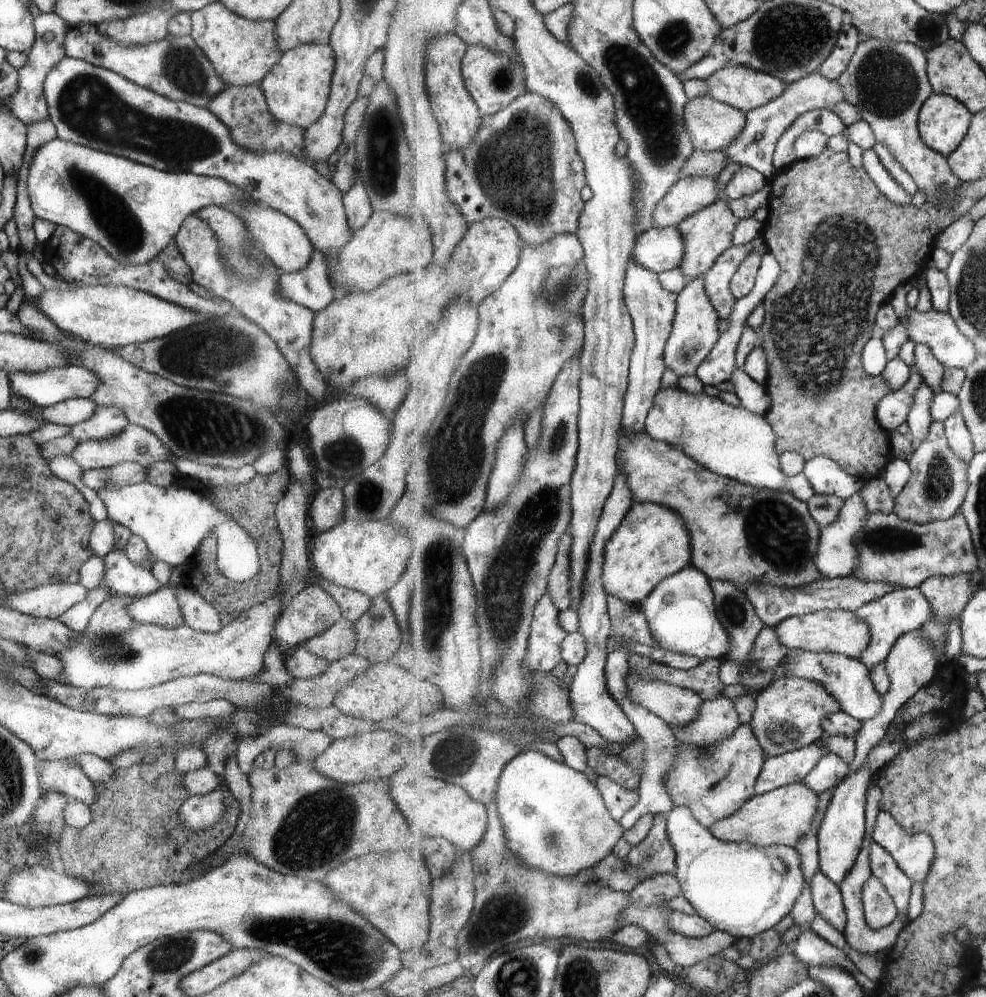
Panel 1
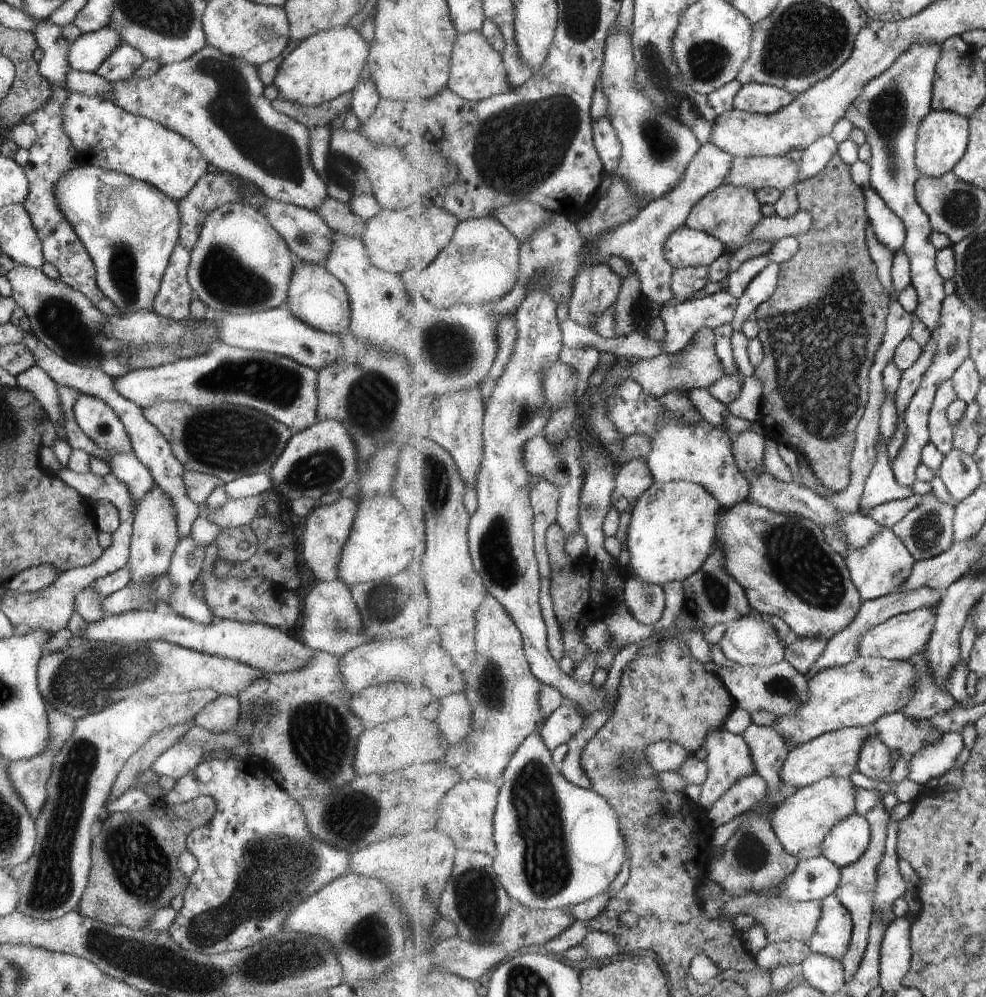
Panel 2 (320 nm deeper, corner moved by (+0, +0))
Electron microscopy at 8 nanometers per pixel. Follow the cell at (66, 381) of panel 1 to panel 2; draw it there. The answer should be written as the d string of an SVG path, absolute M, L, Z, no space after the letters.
M217 343L200 355L178 358L173 362L148 369L131 369L113 379L112 383L114 390L124 399L134 402L141 408L163 401L184 402L196 407L213 404L221 406L223 403L237 405L265 413L273 420L284 424L293 434L311 426L316 421L316 370L287 357L229 346L225 343Z

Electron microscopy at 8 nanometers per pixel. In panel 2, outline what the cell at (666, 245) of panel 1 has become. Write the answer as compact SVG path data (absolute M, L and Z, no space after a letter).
M685 225L671 234L664 253L675 269L708 267L721 258L726 248L716 236Z

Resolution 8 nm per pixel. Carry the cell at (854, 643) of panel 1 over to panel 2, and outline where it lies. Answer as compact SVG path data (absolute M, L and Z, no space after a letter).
M930 608L894 616L874 629L869 629L860 645L860 654L865 657L885 657L892 661L910 660L926 650L937 622L938 611Z

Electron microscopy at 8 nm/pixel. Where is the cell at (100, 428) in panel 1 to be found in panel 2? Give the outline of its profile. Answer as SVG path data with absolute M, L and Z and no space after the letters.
M133 452L110 453L107 464L110 472L119 480L122 480L125 486L128 486L128 491L134 500L135 514L140 498L143 498L147 490L155 485L154 480L149 474L150 470L137 460Z

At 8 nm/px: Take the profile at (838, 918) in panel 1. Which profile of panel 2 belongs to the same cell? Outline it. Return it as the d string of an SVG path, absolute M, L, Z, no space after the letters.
M836 894L825 897L821 902L823 914L808 946L813 952L842 964L854 938L854 918Z

